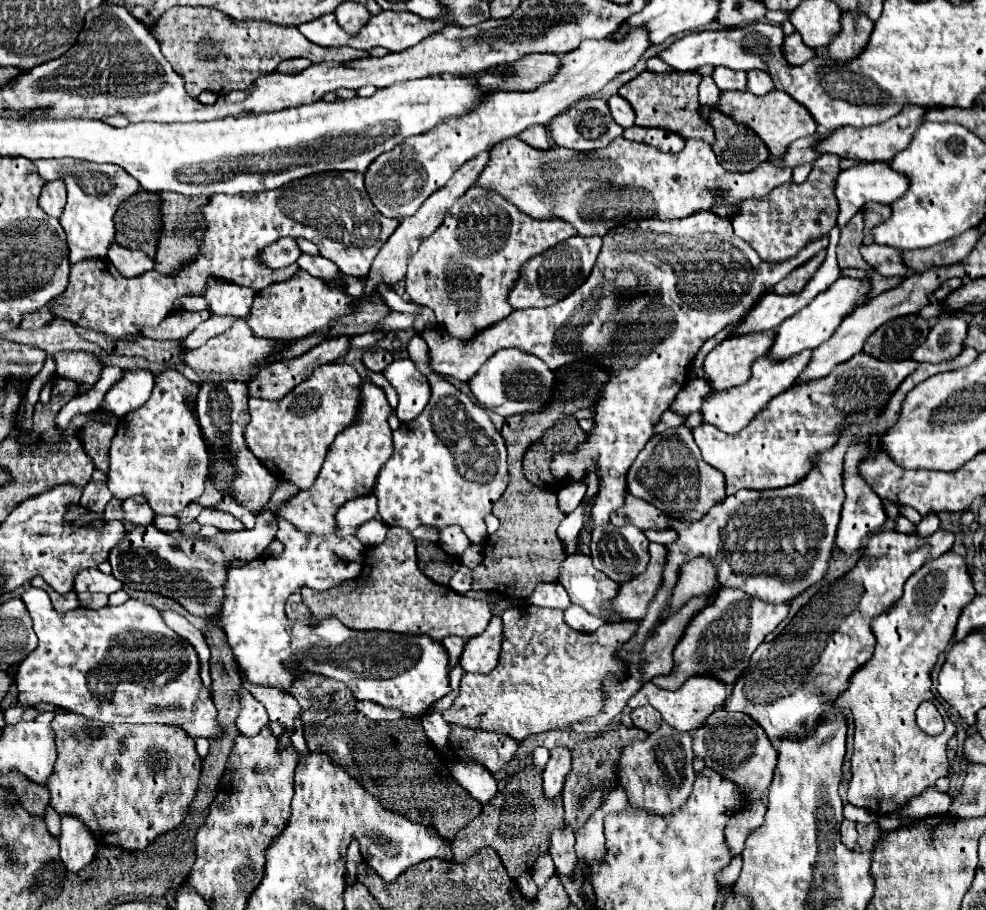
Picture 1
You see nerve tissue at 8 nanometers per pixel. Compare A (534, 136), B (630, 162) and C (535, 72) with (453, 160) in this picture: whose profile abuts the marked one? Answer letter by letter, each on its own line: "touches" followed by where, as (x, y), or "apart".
A: touches (529, 127)
B: touches (502, 140)
C: touches (531, 89)

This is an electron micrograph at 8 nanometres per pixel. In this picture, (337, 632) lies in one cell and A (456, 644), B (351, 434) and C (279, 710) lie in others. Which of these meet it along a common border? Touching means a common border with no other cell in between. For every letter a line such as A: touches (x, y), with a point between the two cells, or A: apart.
A: touches (446, 655)
B: touches (335, 519)
C: touches (265, 685)

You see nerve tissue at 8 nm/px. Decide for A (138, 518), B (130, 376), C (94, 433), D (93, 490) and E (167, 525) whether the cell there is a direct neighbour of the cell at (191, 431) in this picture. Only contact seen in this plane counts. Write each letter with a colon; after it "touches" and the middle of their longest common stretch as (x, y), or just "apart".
A: touches (145, 500)
B: touches (143, 403)
C: touches (109, 447)
D: touches (107, 485)
E: touches (167, 515)

